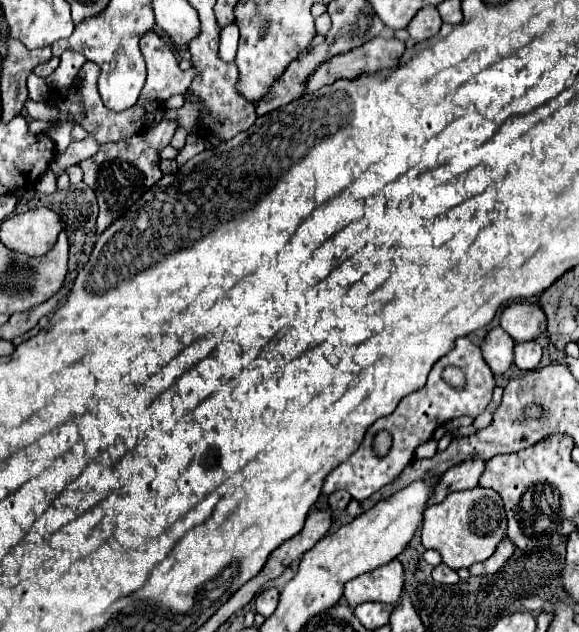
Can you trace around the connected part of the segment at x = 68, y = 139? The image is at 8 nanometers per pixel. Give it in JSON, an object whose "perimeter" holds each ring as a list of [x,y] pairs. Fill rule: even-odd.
{"perimeter":[[[72,121],[53,124],[47,135],[55,144],[55,149],[59,153],[64,153],[72,142],[71,131],[77,125]]]}

